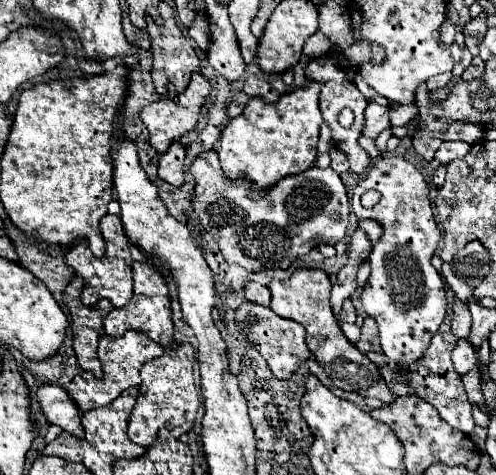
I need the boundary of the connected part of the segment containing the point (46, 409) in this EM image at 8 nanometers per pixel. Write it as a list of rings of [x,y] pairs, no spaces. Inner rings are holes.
[[[42,385],[36,397],[48,423],[62,427],[62,431],[68,431],[78,439],[84,437],[84,429],[80,425],[80,413],[74,401],[60,385]]]

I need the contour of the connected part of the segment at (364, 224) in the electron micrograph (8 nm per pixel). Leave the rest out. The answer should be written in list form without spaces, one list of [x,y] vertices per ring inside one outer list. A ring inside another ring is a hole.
[[[360,219],[360,221],[358,221],[358,225],[360,225],[360,229],[368,235],[368,239],[370,239],[370,243],[372,243],[372,245],[380,239],[380,235],[382,235],[382,227],[380,227],[376,221]]]

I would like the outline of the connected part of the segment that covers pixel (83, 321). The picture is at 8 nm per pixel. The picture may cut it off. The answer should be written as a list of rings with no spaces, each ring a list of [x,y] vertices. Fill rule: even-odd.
[[[74,277],[74,281],[64,291],[64,303],[72,315],[74,351],[78,357],[78,365],[84,371],[90,371],[96,379],[100,379],[102,369],[100,369],[100,361],[96,355],[96,347],[102,335],[102,321],[106,313],[110,311],[110,303],[102,299],[96,305],[86,307],[80,301],[80,289],[82,289],[82,279]]]

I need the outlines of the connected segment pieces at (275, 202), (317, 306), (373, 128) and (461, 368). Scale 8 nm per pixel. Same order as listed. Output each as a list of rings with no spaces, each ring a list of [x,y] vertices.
[[[214,149],[200,153],[190,165],[190,173],[196,181],[192,207],[204,231],[214,237],[228,263],[236,263],[250,273],[288,269],[294,259],[320,243],[336,245],[346,235],[350,203],[340,175],[330,167],[310,167],[298,175],[288,175],[264,193],[256,191],[246,177],[230,179],[222,171]]]
[[[296,269],[288,279],[274,279],[270,285],[272,299],[270,309],[286,319],[294,319],[306,329],[306,345],[314,359],[324,367],[332,383],[344,391],[356,391],[362,397],[376,397],[384,403],[392,403],[396,397],[388,391],[386,383],[382,381],[378,367],[364,355],[358,353],[346,337],[342,337],[338,321],[334,321],[334,315],[330,311],[330,279],[322,269]]]
[[[368,103],[368,107],[366,107],[366,125],[364,125],[362,135],[370,137],[370,139],[376,139],[388,127],[390,127],[388,107],[382,107],[378,103]]]
[[[468,339],[458,341],[458,345],[452,351],[452,361],[454,361],[454,369],[460,375],[464,375],[464,373],[468,373],[470,369],[476,367],[476,351],[472,349]]]

